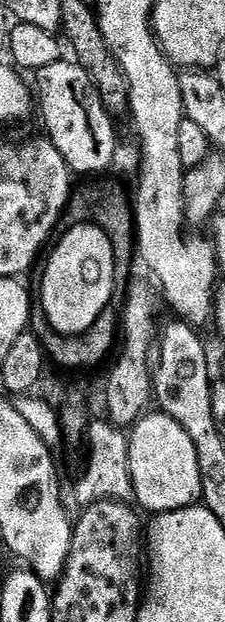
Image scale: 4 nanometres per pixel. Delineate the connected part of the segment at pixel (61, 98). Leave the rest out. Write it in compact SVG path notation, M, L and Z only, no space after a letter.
M61 61L54 65L46 65L40 71L35 72L35 90L38 92L38 115L44 118L44 127L47 138L62 153L62 157L68 162L68 168L77 176L96 175L99 171L109 170L114 161L114 153L118 149L116 143L116 131L112 128L113 116L108 114L103 105L103 97L99 93L90 73L79 66L75 61Z

